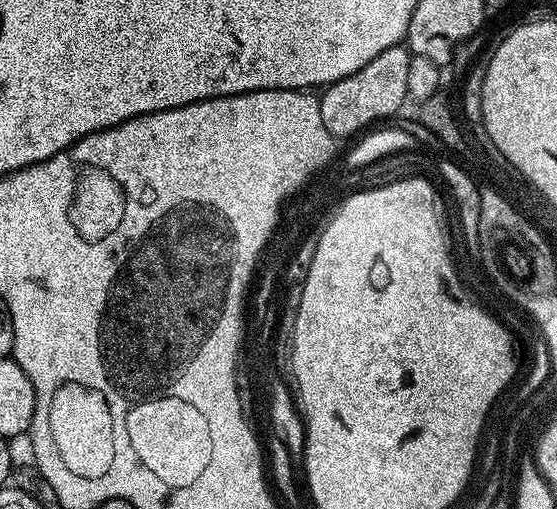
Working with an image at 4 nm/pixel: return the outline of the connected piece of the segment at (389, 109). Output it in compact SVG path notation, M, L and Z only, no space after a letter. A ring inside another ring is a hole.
M407 47L387 48L382 50L382 54L378 54L378 58L374 58L374 62L366 62L362 70L327 85L319 93L318 99L322 110L322 122L326 122L326 130L330 130L333 138L352 136L355 132L363 133L376 124L375 120L384 122L387 121L384 120L387 116L394 115L403 106L404 100L409 99L406 81L411 61L412 56Z

